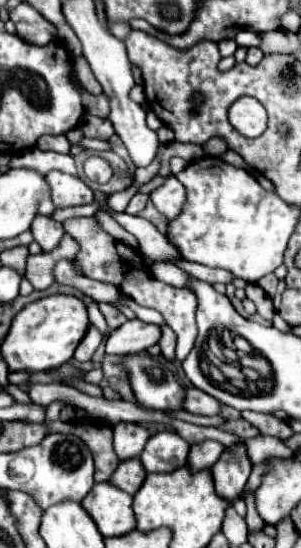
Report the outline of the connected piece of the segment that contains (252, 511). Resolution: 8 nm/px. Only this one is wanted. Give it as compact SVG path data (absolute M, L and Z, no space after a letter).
M254 492L247 493L244 497L244 501L247 507L245 521L247 523L248 532L262 530L265 526L265 523L256 510Z

